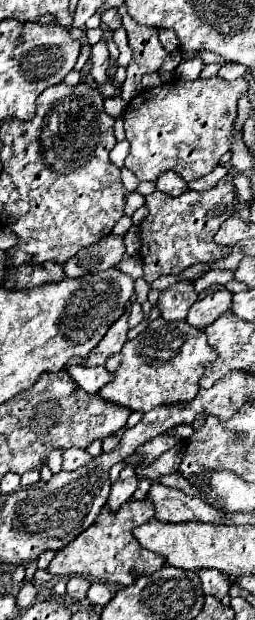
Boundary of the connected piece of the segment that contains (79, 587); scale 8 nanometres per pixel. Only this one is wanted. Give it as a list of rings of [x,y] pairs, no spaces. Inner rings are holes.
[[[72,577],[72,579],[68,579],[68,583],[66,583],[66,593],[68,593],[72,599],[82,601],[82,599],[86,597],[88,587],[90,587],[90,581],[88,581],[88,579],[84,579],[84,577]]]

